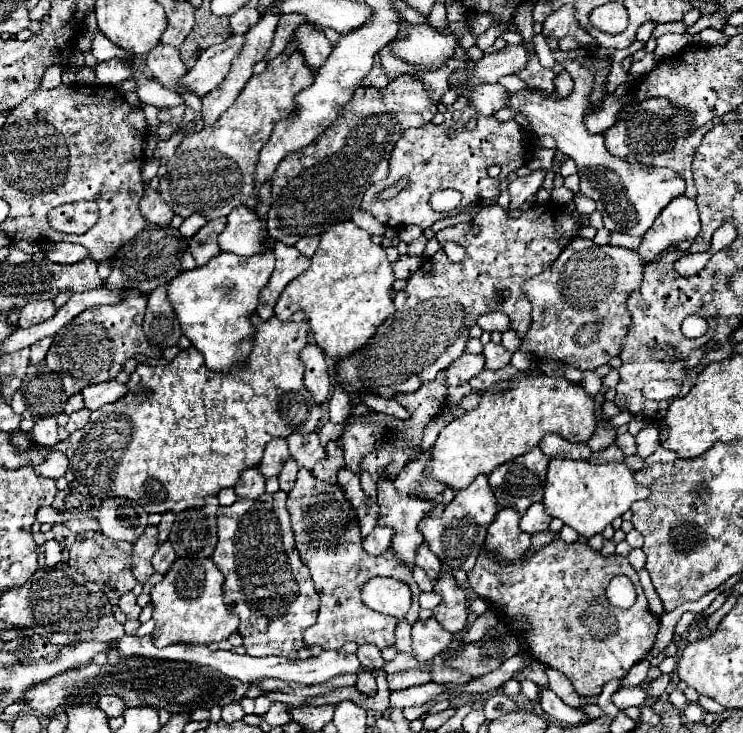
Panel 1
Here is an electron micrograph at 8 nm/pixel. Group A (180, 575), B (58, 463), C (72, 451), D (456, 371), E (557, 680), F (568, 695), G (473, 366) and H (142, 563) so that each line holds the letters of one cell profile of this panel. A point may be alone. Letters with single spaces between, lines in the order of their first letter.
A
B
C
D G
E F
H

